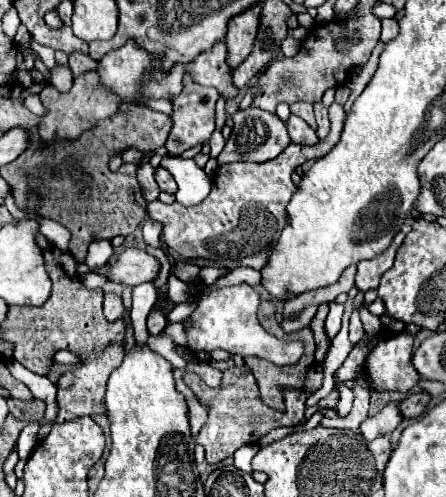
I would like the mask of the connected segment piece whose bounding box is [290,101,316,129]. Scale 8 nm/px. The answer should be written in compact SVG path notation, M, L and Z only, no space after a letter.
M300 101L300 103L292 103L292 105L290 105L290 111L292 111L294 115L302 117L302 119L312 127L312 129L316 129L314 111L312 111L312 105L310 105L310 103L304 103L304 101Z

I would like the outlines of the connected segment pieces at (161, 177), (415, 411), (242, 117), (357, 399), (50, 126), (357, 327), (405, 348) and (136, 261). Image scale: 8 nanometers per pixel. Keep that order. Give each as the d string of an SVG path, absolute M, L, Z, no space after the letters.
M158 167L158 171L156 171L156 183L158 183L158 187L160 187L162 191L166 191L166 193L176 193L176 181L174 181L174 177L170 175L170 171L166 171L164 167Z
M414 393L414 395L408 395L404 401L400 401L400 415L404 419L416 419L424 413L426 405L430 403L430 395L428 393Z
M256 107L238 109L234 113L234 127L232 135L226 141L224 151L218 155L218 163L232 163L232 161L252 161L252 163L264 163L274 157L278 157L286 147L290 145L290 137L286 131L286 125L280 121L276 113L268 113Z
M357 381L353 387L354 401L350 413L345 418L324 417L318 426L356 430L367 419L370 407L370 391L363 388Z
M88 71L82 73L80 77L74 79L74 85L68 93L60 93L56 87L46 87L40 93L40 99L46 107L46 117L44 123L40 127L40 137L44 141L52 141L52 139L76 139L82 131L92 129L96 125L96 121L110 117L114 111L118 111L118 103L120 99L116 99L116 95L112 91L106 91L106 87L100 83L100 77L96 75L96 71Z
M354 311L354 313L350 315L350 341L352 341L352 345L356 345L362 337L364 337L364 327L362 327L362 323L360 323L358 311Z
M406 329L398 335L378 339L364 361L364 371L376 391L406 393L414 385L418 385L420 375L410 361L412 343L414 337Z
M132 247L124 249L116 261L96 269L96 273L108 277L110 281L124 283L130 287L136 287L146 281L154 281L158 271L160 271L160 263L156 257Z

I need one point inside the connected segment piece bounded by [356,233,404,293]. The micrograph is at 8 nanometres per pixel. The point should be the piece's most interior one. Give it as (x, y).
(369, 272)

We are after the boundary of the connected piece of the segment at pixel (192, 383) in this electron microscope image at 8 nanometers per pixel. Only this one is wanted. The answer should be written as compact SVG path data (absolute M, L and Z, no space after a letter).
M312 363L312 367L306 371L304 377L304 387L300 391L296 389L283 390L283 398L285 404L284 413L274 411L270 407L266 407L260 399L258 399L258 383L252 375L252 371L242 365L242 367L230 367L224 371L224 379L222 385L218 389L210 389L208 385L202 383L202 379L198 375L186 373L184 375L184 383L188 383L188 387L192 387L194 395L200 397L202 403L206 403L208 409L208 419L204 423L204 427L200 429L200 433L196 435L196 443L200 443L206 449L206 461L212 463L220 463L226 457L234 455L236 449L244 447L244 445L256 445L268 431L276 429L276 427L288 427L288 425L298 425L304 421L304 409L306 409L306 399L318 391L322 387L322 367L320 363Z

